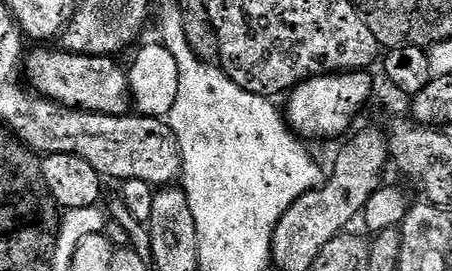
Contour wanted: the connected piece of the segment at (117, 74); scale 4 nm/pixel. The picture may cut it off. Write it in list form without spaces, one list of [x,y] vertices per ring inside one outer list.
[[[56,48],[57,50],[33,50],[30,49],[23,59],[23,78],[27,83],[28,89],[32,90],[34,94],[40,94],[42,98],[50,98],[52,102],[57,102],[60,106],[65,106],[69,110],[85,110],[88,114],[110,114],[116,118],[128,115],[131,110],[131,97],[129,89],[129,76],[126,67],[120,66],[117,63],[118,59],[113,56],[106,56],[104,54],[73,54],[64,48]]]

